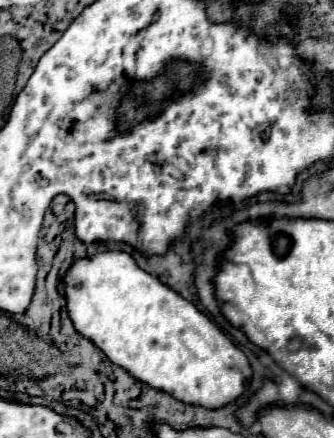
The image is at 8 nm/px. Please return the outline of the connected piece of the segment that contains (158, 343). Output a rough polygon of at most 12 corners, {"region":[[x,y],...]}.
{"region":[[113,249],[65,271],[75,331],[223,407],[251,377],[191,301]]}

